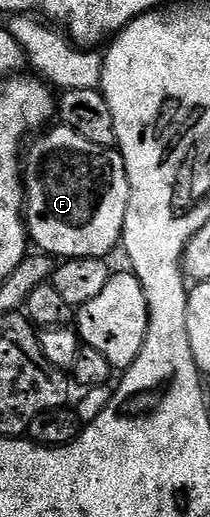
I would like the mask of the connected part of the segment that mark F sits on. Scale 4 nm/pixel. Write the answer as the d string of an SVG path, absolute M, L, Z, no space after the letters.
M55 126L55 130L39 133L24 154L24 221L29 241L33 245L35 242L41 253L58 260L106 258L114 249L119 249L130 199L122 152L117 148L92 144L92 140L84 140L80 132L72 132L67 126Z

